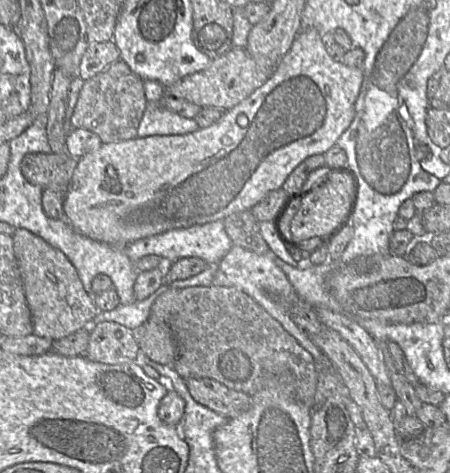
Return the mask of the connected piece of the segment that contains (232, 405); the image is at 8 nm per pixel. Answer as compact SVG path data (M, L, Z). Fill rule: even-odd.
M191 377L185 380L188 392L199 404L230 419L246 411L251 397L209 379Z

